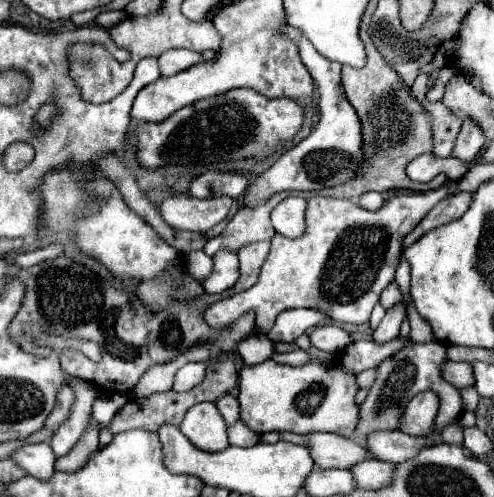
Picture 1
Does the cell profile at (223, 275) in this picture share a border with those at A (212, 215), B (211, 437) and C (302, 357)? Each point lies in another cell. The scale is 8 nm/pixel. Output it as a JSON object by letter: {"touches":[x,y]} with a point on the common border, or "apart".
{"A":"apart","B":"apart","C":"apart"}

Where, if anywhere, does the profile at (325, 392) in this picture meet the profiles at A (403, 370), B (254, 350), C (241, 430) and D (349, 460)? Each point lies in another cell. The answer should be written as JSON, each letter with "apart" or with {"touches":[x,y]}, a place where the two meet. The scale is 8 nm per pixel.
{"A":{"touches":[356,422]},"B":{"touches":[258,363]},"C":{"touches":[249,427]},"D":{"touches":[330,432]}}

